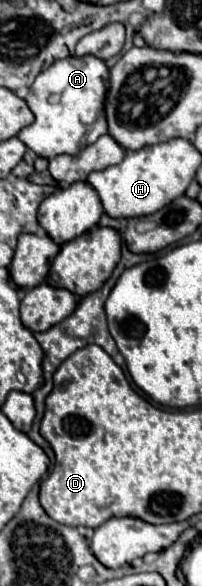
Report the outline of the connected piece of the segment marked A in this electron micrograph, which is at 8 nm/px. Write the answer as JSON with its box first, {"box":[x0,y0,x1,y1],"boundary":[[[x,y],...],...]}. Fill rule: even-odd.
{"box":[19,57,109,159],"boundary":[[[67,57],[63,61],[55,61],[49,69],[41,71],[31,85],[29,95],[25,97],[31,113],[35,115],[35,121],[19,131],[19,139],[35,151],[39,157],[53,159],[57,155],[77,155],[87,145],[95,143],[101,135],[107,133],[107,121],[105,121],[105,93],[107,93],[107,77],[109,69],[105,67],[105,61],[99,61],[97,57]]]}

